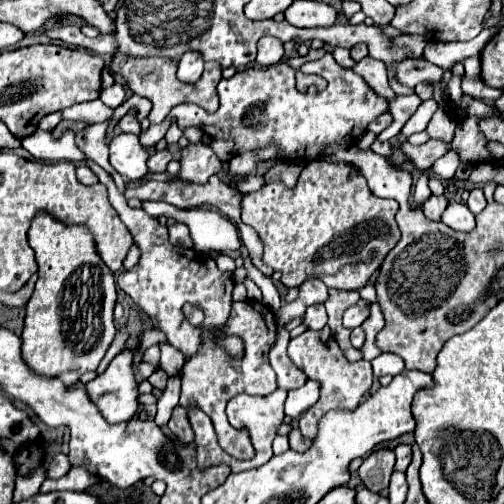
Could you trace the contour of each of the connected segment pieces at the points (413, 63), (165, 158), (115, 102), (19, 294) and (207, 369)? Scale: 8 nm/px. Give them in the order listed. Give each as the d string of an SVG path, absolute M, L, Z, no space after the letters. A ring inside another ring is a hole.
M424 57L404 59L404 61L398 61L398 63L392 63L392 69L394 69L398 83L406 85L410 89L414 89L422 81L426 81L426 83L436 83L436 81L448 83L452 79L450 69L440 69L440 67L432 65L430 61L426 61Z
M168 149L154 153L154 155L148 159L148 171L150 171L150 173L164 173L170 159L172 159L172 155L170 155Z
M114 83L112 87L102 89L100 99L102 99L102 101L108 101L108 107L116 109L116 107L126 99L126 85L124 85L124 83Z
M32 275L30 281L20 291L16 291L12 295L4 293L4 305L8 305L8 307L24 307L28 303L32 291L34 291L34 283L36 283L36 275Z
M238 301L232 303L232 313L226 323L226 333L228 335L238 335L244 341L244 357L238 361L228 361L228 357L216 349L212 341L204 341L204 347L200 353L192 355L184 367L182 367L182 395L180 395L180 405L196 405L200 407L214 425L214 431L218 435L218 443L224 451L234 455L236 459L252 459L254 449L252 441L248 439L248 431L244 429L234 429L228 419L226 419L226 403L238 395L238 393L252 393L252 395L270 395L278 385L276 385L276 373L272 371L268 363L268 351L276 341L276 319L274 313L258 303L258 301Z

